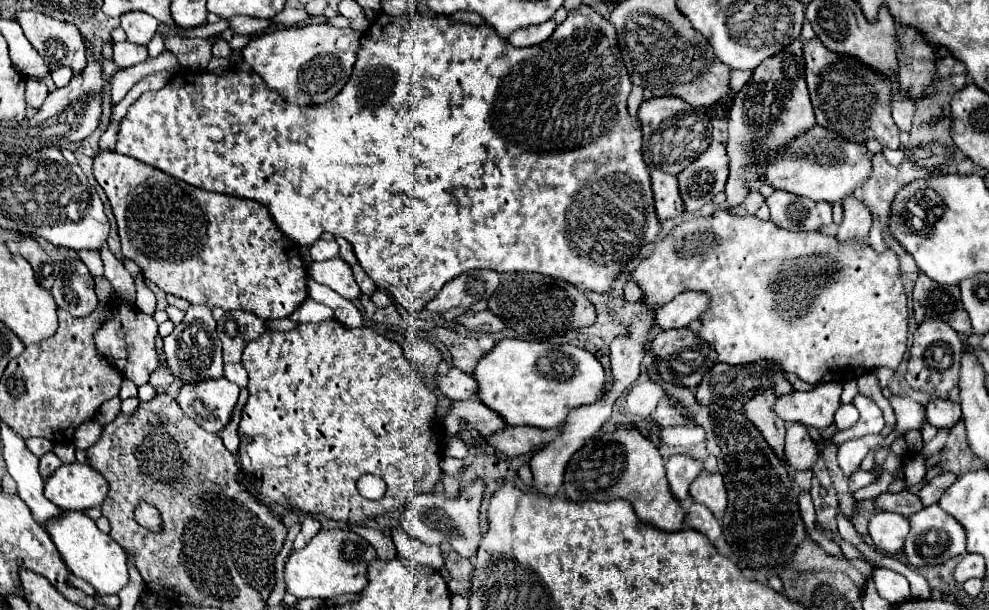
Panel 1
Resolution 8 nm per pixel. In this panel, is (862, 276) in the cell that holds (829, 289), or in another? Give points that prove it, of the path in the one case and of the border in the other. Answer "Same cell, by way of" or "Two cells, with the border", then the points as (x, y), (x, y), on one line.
Same cell, by way of (846, 288)

